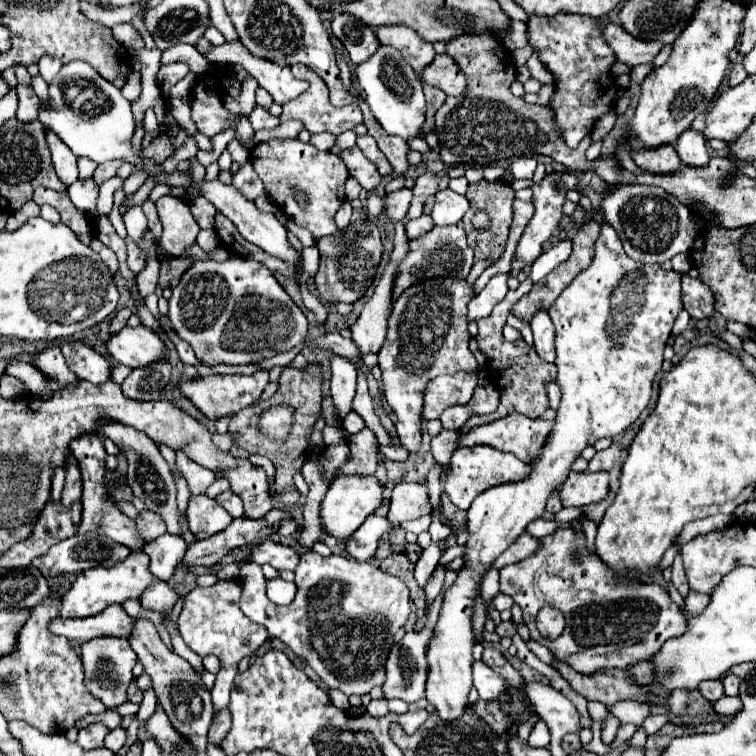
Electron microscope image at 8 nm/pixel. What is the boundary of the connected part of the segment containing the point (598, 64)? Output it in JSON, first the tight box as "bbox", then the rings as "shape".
{"bbox":[528,14,618,148],"shape":[[[558,14],[558,18],[530,18],[528,42],[556,76],[556,94],[550,108],[556,114],[556,122],[566,138],[566,144],[574,148],[616,100],[618,84],[614,78],[610,78],[614,54],[606,46],[598,22],[594,18],[582,18],[576,14]]]}

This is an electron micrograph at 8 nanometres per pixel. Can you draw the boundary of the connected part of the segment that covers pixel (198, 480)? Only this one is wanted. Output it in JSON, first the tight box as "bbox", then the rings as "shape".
{"bbox":[176,452,216,494],"shape":[[[176,452],[176,468],[184,474],[192,494],[204,494],[206,488],[216,480],[212,470],[192,462],[190,458],[186,458],[184,452]]]}

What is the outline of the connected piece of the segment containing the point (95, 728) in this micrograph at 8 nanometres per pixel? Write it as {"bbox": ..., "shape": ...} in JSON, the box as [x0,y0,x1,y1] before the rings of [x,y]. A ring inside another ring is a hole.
{"bbox":[78,724,110,750],"shape":[[[92,724],[92,730],[80,730],[78,732],[78,744],[86,750],[92,750],[92,748],[98,748],[98,746],[104,746],[104,736],[108,734],[110,730],[102,724]]]}

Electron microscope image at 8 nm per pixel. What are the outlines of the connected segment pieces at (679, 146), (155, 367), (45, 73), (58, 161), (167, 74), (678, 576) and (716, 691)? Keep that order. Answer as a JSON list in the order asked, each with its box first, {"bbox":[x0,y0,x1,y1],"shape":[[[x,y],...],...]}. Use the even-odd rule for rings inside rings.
[{"bbox":[674,130,708,166],"shape":[[[684,130],[678,140],[674,142],[674,148],[680,156],[680,160],[684,164],[690,164],[690,166],[704,166],[708,162],[708,152],[706,152],[706,142],[702,138],[702,134],[698,130]]]},{"bbox":[122,360,170,400],"shape":[[[160,360],[148,366],[134,368],[130,376],[122,382],[122,390],[134,400],[158,400],[162,388],[170,380],[170,362]]]},{"bbox":[38,56,62,84],"shape":[[[46,56],[46,58],[40,58],[38,66],[40,66],[40,76],[50,84],[58,76],[58,72],[62,68],[62,62],[54,56]]]},{"bbox":[46,130,78,186],"shape":[[[46,130],[46,140],[48,140],[48,148],[52,152],[52,162],[54,162],[54,169],[59,178],[70,186],[78,177],[77,157],[72,154],[72,150],[56,138],[56,134],[52,134],[50,130]]]},{"bbox":[158,62,190,104],"shape":[[[176,62],[176,64],[162,64],[162,66],[160,66],[160,72],[158,72],[158,88],[162,90],[162,92],[160,92],[160,98],[162,98],[166,104],[170,102],[168,90],[172,90],[174,84],[178,84],[188,72],[190,72],[188,66],[182,64],[182,62]]]},{"bbox":[672,554,690,596],"shape":[[[680,554],[674,558],[674,564],[672,564],[672,584],[674,584],[674,588],[676,588],[682,596],[686,596],[688,590],[690,590],[690,586],[688,586],[688,582],[686,582],[684,568],[682,568],[682,558],[680,558]]]},{"bbox":[700,680,724,702],"shape":[[[712,680],[712,682],[704,682],[700,686],[700,694],[712,702],[716,702],[718,698],[724,696],[724,686],[722,686],[722,680]]]}]

